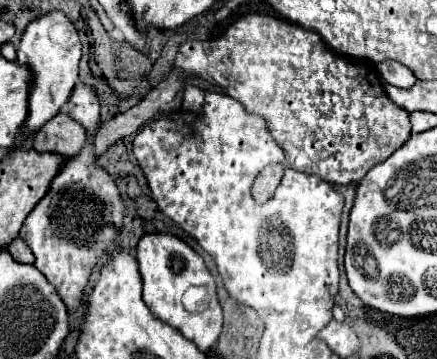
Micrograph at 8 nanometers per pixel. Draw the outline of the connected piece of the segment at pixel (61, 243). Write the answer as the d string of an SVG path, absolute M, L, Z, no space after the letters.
M79 82L71 92L65 110L71 118L85 126L89 140L83 150L69 158L61 172L55 176L45 198L27 216L19 236L33 250L35 266L39 272L43 272L43 276L55 286L65 306L75 310L81 302L81 294L87 286L91 268L99 262L103 250L115 242L125 212L117 184L105 170L99 168L97 156L93 154L93 136L99 126L99 98L95 88Z

